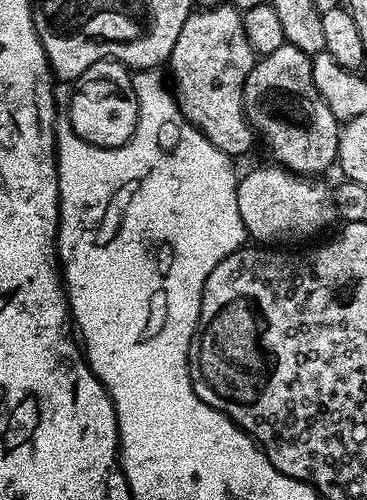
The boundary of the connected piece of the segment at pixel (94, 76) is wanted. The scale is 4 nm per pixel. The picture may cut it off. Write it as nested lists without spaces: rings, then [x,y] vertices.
[[[103,59],[86,69],[76,86],[68,108],[71,127],[76,135],[102,148],[121,147],[128,143],[138,119],[137,95],[134,93],[129,68],[111,59]]]

